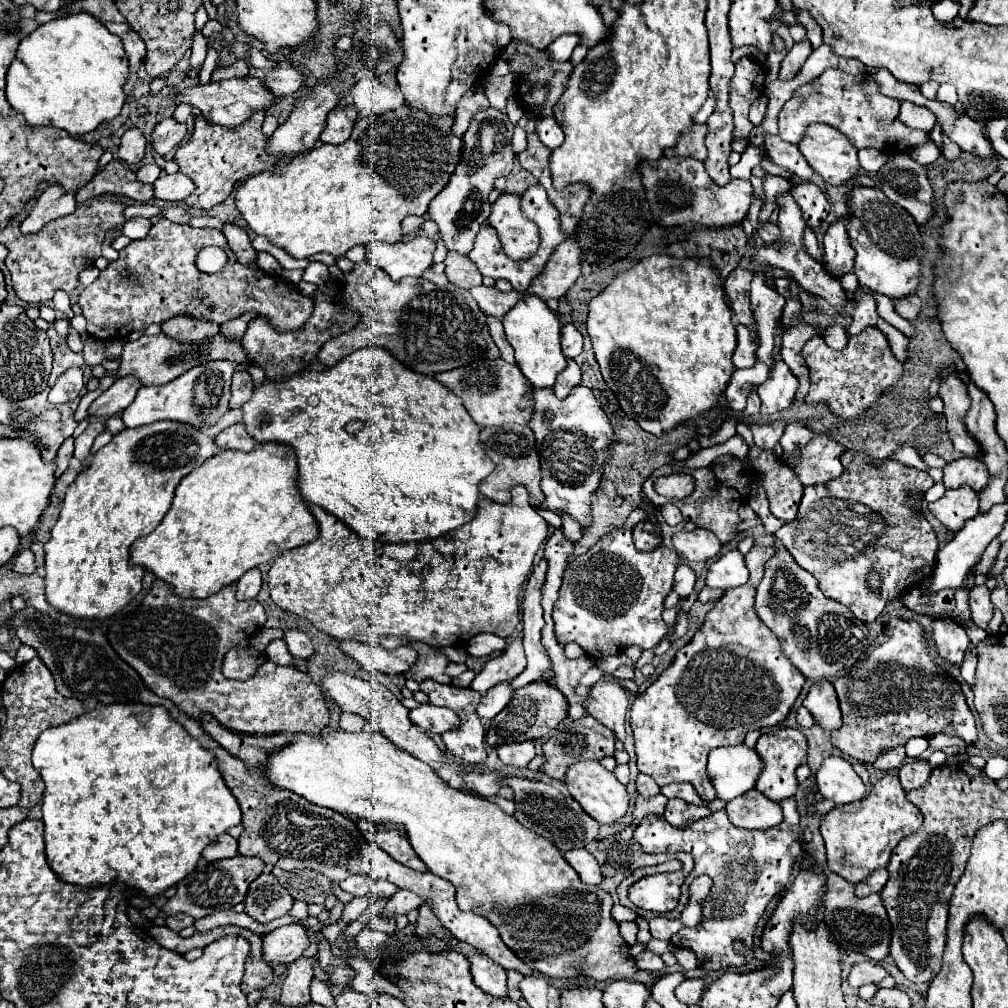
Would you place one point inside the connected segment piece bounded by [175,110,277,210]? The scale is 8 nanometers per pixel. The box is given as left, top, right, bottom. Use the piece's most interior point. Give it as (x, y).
(215, 158)

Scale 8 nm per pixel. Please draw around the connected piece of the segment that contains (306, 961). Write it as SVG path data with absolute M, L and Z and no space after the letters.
M315 956L297 958L291 964L285 964L285 982L281 992L281 1004L305 1004L309 1000L309 980L313 978Z

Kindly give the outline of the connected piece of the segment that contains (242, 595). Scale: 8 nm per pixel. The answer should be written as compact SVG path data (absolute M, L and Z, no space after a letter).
M253 568L245 572L237 582L237 600L251 600L261 590L261 570Z

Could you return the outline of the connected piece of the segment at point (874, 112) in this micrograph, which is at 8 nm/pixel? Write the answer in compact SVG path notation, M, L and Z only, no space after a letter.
M827 68L821 76L793 92L779 112L779 136L785 142L799 144L803 130L813 122L823 122L841 130L857 148L877 148L885 154L899 154L905 152L907 146L915 148L929 140L929 132L913 130L899 120L899 100L881 94L869 74L853 76L839 68Z

